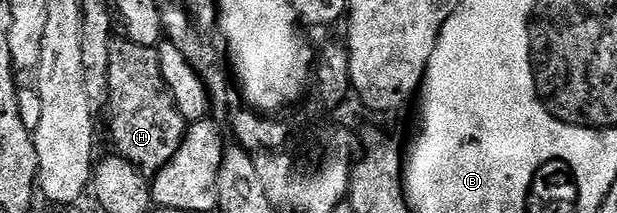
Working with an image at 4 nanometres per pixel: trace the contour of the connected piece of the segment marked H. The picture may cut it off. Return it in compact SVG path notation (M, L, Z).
M120 37L110 49L110 81L108 89L108 135L116 146L115 154L125 159L145 176L155 176L178 153L184 140L186 124L166 81L162 81L162 65L158 65L156 47L138 45L133 39Z

